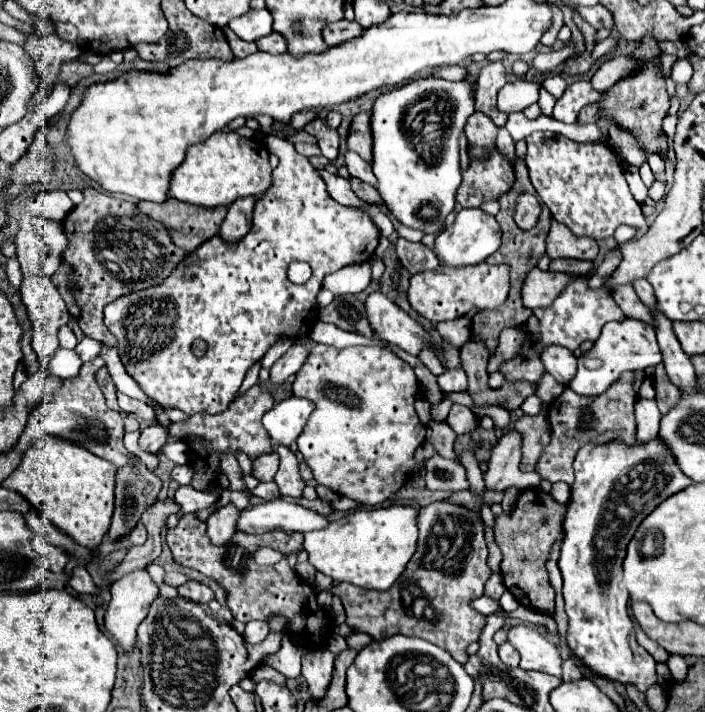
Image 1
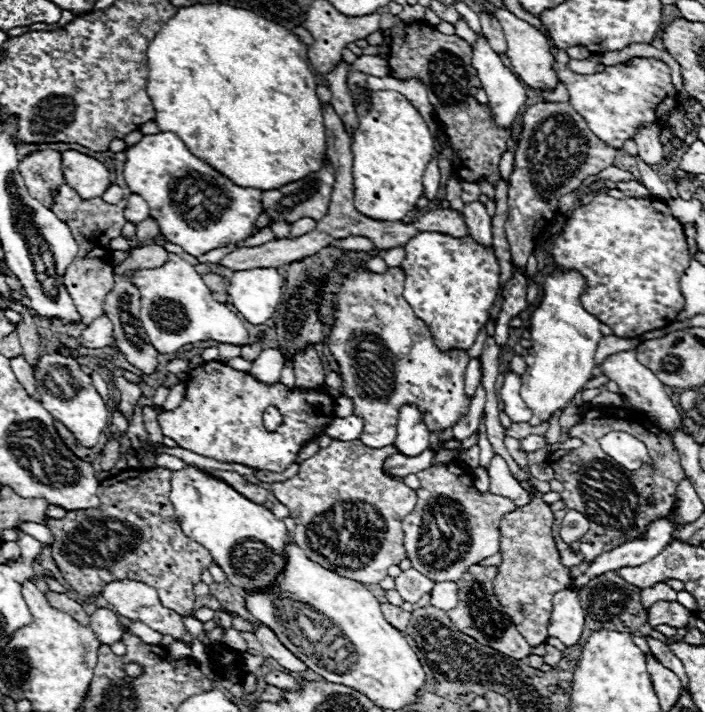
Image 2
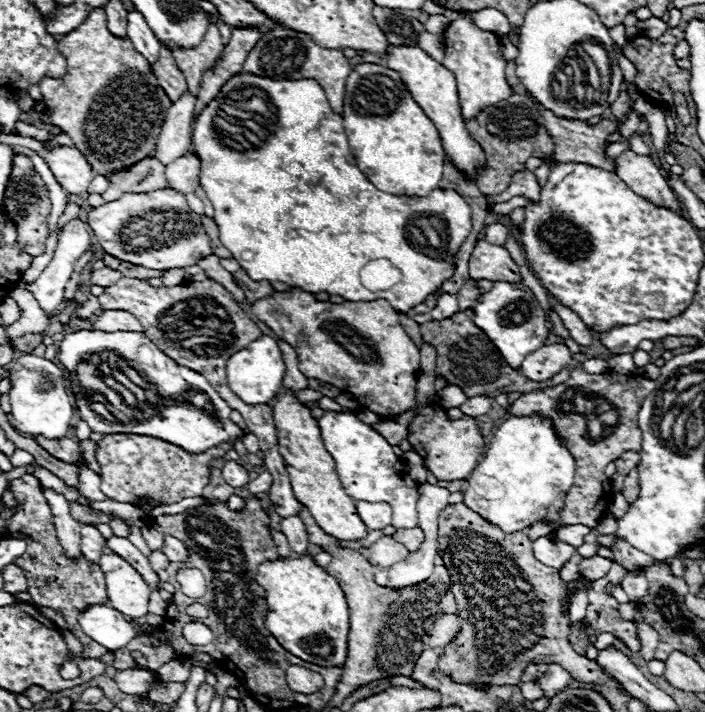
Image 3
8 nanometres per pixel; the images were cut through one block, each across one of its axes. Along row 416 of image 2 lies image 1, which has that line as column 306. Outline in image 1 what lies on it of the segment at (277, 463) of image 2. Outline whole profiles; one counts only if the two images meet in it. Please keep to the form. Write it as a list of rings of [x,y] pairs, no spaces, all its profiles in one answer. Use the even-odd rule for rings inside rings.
[[[272,134],[266,136],[266,148],[278,156],[280,164],[274,170],[272,186],[256,200],[252,228],[244,240],[226,244],[214,236],[208,244],[192,252],[192,256],[186,258],[186,262],[162,284],[132,292],[104,308],[104,322],[118,338],[118,352],[126,372],[140,384],[140,388],[144,388],[144,392],[148,392],[148,396],[164,406],[178,408],[188,416],[198,412],[220,414],[228,410],[248,368],[262,360],[266,350],[278,338],[300,338],[312,330],[318,320],[316,294],[322,288],[324,276],[348,264],[370,260],[380,240],[380,232],[368,214],[358,208],[346,208],[330,198],[320,172],[306,156],[300,156],[294,150],[294,144]],[[292,260],[308,262],[312,268],[312,278],[302,286],[292,284],[286,276]],[[198,338],[208,344],[202,358],[196,358],[190,348]]]

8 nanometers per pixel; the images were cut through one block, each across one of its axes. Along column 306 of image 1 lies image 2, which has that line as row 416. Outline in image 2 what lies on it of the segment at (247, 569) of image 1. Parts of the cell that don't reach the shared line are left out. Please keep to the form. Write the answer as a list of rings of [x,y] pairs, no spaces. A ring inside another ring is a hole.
[[[598,406],[584,414],[582,422],[570,430],[570,436],[580,438],[584,442],[584,446],[580,446],[578,450],[554,452],[546,460],[546,464],[556,472],[556,480],[564,482],[562,502],[566,504],[566,508],[582,512],[590,522],[590,530],[586,532],[586,536],[582,540],[572,542],[572,544],[556,542],[562,564],[568,568],[578,566],[580,562],[590,564],[602,552],[608,552],[628,540],[644,536],[648,524],[656,518],[670,518],[670,514],[674,510],[676,488],[678,488],[680,480],[684,480],[684,470],[680,466],[680,456],[678,456],[678,450],[676,450],[672,438],[666,432],[662,432],[656,424],[652,424],[642,412]],[[612,430],[622,430],[622,432],[628,432],[628,434],[636,436],[638,440],[642,440],[652,458],[652,466],[646,466],[646,468],[640,468],[634,472],[616,466],[616,460],[610,458],[604,450],[600,450],[600,438]],[[578,460],[584,462],[584,472],[572,474],[570,466]],[[592,476],[596,476],[600,480],[594,482]],[[612,540],[622,540],[622,542],[608,544]]]

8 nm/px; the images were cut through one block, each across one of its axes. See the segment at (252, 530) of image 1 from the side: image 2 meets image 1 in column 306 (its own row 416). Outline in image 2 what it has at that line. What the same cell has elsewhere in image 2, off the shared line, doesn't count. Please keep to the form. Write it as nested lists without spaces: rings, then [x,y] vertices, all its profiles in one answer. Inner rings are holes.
[[[504,372],[504,384],[500,388],[500,400],[504,406],[504,412],[510,416],[512,422],[528,422],[532,416],[532,410],[524,404],[520,396],[522,378],[514,372]]]

